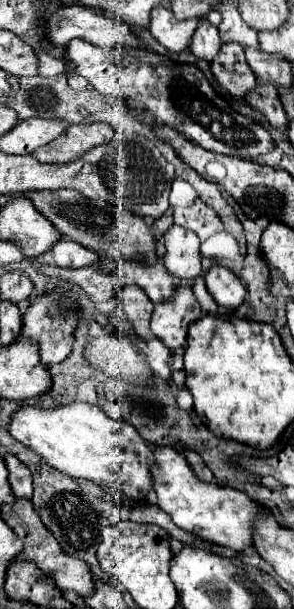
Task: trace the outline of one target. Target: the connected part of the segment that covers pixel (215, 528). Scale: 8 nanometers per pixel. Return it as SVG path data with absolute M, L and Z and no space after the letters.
M153 445L153 489L157 493L157 505L171 515L173 523L185 531L191 531L203 541L243 551L253 545L253 533L249 523L261 515L261 505L251 501L245 493L231 487L217 487L197 479L187 459L173 447Z

